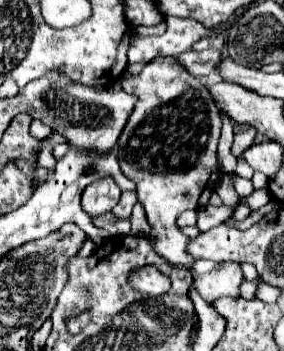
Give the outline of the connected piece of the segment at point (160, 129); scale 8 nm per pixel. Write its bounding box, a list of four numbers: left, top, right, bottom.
[118,57,222,265]

